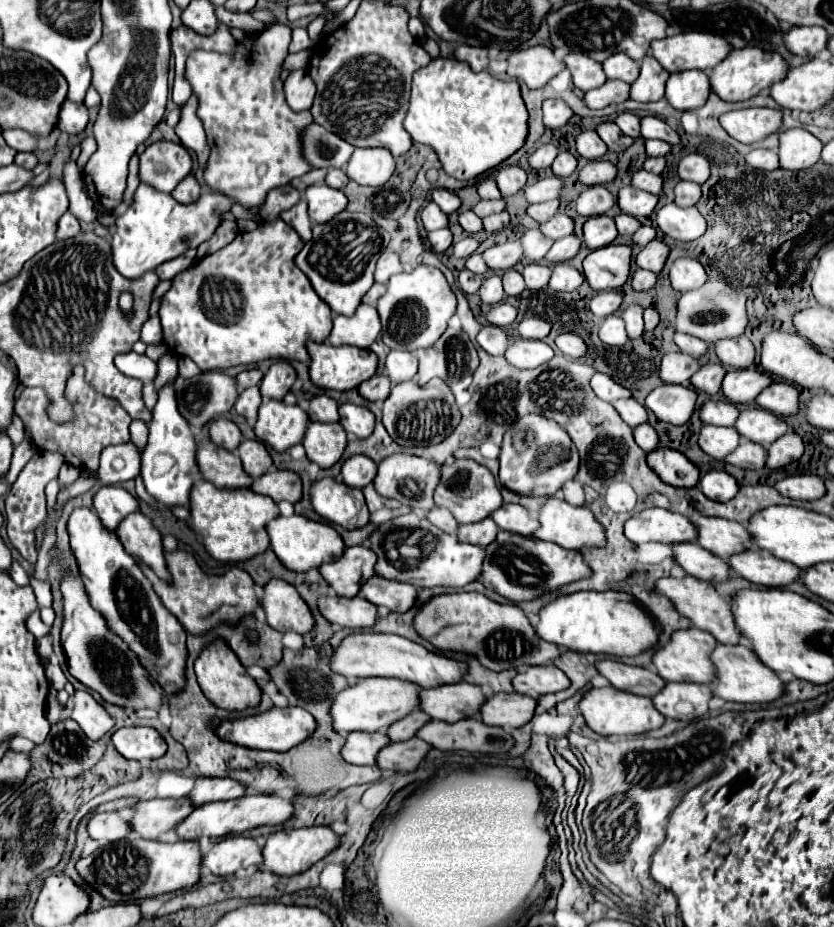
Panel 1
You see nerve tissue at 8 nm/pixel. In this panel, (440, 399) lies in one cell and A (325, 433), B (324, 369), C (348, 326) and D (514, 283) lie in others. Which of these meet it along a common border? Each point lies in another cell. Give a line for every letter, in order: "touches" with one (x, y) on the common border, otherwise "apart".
A: apart
B: apart
C: apart
D: apart

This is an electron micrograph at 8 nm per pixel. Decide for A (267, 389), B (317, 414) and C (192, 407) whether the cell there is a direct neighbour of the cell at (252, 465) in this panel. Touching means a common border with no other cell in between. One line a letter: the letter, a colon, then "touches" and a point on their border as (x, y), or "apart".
A: apart
B: apart
C: apart

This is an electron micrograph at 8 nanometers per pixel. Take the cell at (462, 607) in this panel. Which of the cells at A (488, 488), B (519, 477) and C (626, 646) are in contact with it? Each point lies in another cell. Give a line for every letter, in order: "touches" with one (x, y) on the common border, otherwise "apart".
A: apart
B: apart
C: touches (543, 638)

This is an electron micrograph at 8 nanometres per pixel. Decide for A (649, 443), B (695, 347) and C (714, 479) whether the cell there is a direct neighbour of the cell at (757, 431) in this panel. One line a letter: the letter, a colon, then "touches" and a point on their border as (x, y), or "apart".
A: apart
B: apart
C: apart

